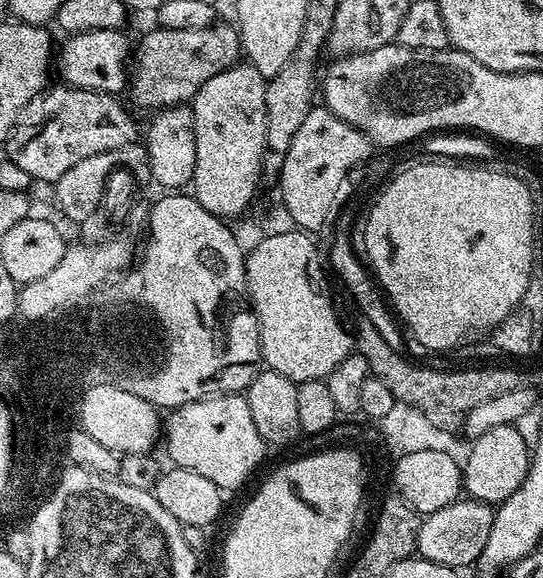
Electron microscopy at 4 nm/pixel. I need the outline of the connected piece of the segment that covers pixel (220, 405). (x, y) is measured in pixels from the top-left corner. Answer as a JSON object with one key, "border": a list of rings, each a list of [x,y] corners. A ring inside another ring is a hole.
{"border":[[[221,393],[184,403],[184,407],[169,410],[167,417],[170,418],[164,421],[164,445],[166,441],[169,464],[205,475],[223,491],[240,488],[257,471],[268,452],[242,393]]]}

